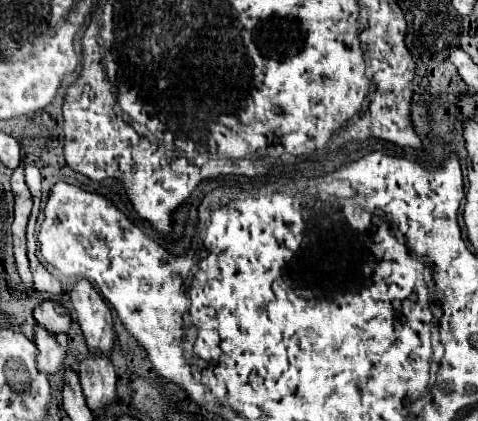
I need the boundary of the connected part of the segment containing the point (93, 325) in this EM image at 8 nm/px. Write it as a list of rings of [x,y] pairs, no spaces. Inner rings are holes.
[[[79,280],[71,290],[71,304],[77,310],[77,322],[83,330],[87,346],[91,352],[99,350],[105,356],[113,350],[113,318],[111,308],[99,296],[99,292],[89,284],[89,280]]]

